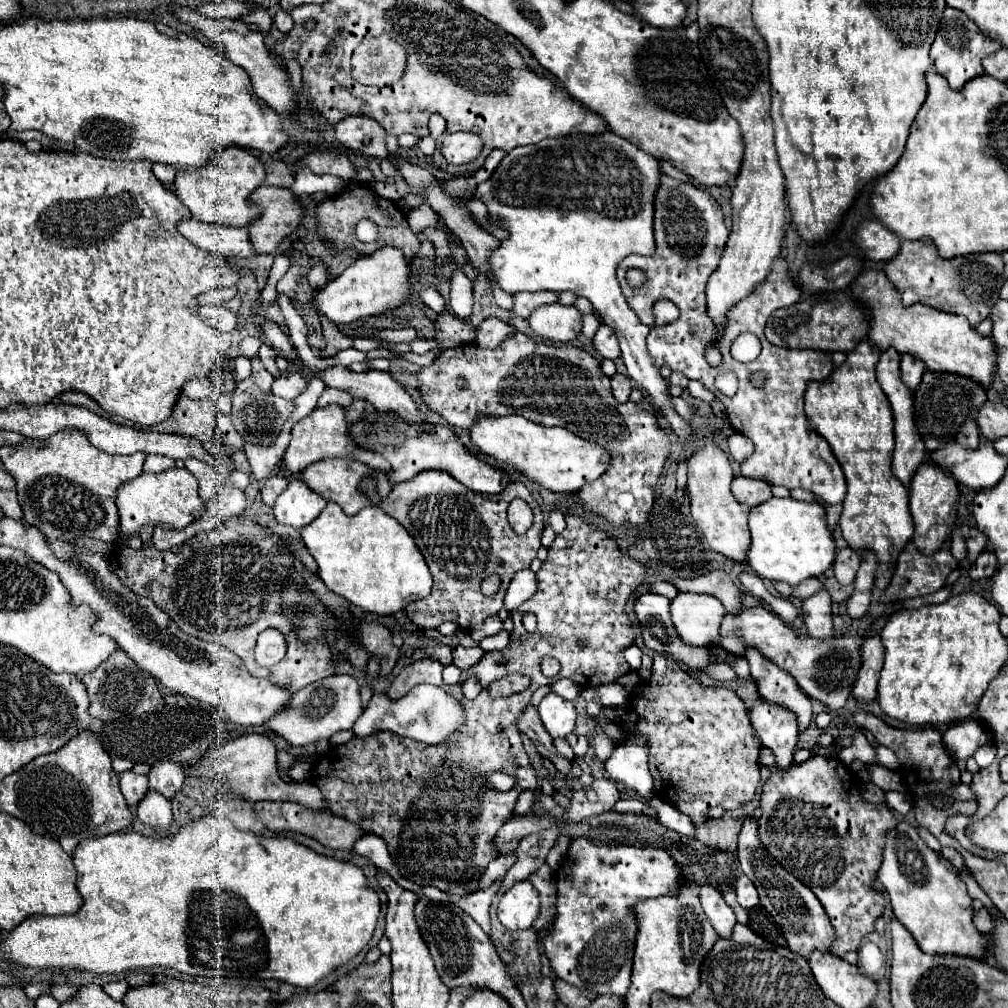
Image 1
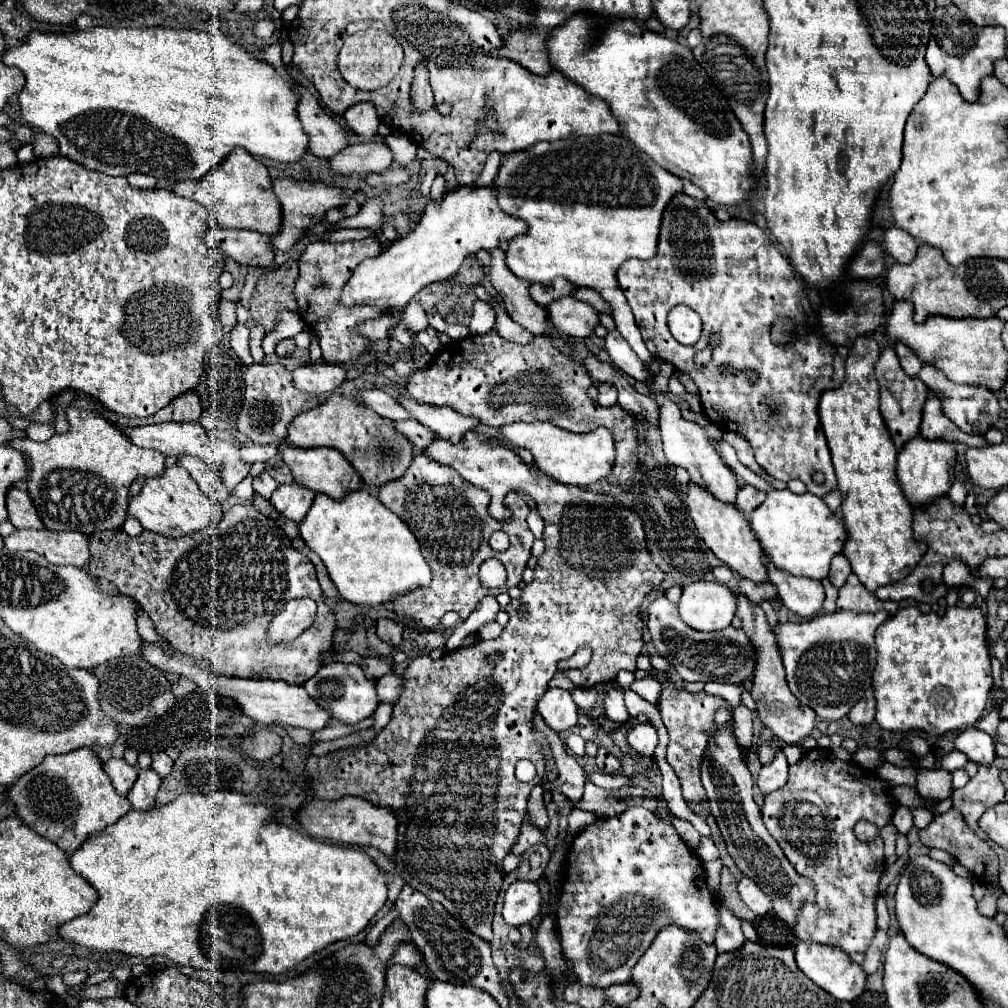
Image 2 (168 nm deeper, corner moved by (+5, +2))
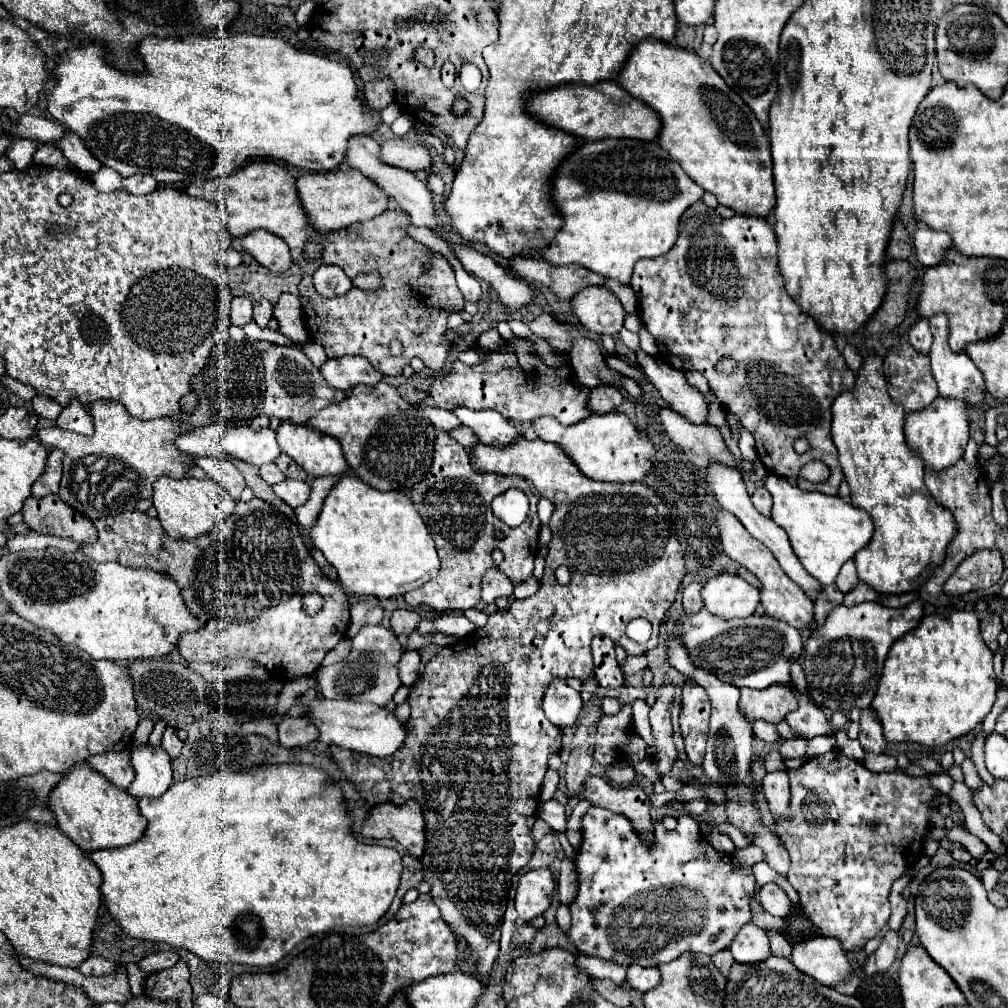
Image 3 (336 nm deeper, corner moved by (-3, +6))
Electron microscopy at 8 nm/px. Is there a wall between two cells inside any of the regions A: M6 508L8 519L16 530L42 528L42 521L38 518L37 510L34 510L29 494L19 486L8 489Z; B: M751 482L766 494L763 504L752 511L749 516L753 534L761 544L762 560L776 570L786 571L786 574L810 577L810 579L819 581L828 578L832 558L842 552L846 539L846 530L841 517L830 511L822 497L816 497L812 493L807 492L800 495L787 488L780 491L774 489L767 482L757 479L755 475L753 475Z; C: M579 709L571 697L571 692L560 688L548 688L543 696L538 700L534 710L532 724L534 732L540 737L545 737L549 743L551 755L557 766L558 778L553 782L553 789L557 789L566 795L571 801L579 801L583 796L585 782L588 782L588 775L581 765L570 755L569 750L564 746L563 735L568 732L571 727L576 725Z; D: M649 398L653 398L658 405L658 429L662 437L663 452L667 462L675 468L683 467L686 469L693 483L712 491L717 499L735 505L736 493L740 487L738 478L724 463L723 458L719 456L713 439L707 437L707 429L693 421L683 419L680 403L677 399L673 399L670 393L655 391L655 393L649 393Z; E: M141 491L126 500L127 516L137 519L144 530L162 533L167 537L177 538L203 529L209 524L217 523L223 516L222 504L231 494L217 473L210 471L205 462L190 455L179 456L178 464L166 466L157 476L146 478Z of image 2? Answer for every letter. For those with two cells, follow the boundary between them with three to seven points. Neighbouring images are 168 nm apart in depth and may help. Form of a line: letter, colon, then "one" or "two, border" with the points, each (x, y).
A: one
B: one
C: two, border (535, 709), (542, 719), (561, 736)
D: one
E: two, border (178, 463), (206, 496), (221, 504)

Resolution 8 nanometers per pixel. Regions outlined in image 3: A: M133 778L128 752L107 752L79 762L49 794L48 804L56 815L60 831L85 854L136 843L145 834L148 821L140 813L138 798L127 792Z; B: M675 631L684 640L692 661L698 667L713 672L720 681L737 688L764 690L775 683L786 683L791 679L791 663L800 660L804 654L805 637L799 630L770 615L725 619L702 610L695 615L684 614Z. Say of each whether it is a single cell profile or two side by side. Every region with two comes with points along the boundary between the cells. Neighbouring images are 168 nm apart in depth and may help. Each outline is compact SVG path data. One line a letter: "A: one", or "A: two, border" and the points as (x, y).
A: two, border (85, 762), (115, 786), (126, 790)
B: one

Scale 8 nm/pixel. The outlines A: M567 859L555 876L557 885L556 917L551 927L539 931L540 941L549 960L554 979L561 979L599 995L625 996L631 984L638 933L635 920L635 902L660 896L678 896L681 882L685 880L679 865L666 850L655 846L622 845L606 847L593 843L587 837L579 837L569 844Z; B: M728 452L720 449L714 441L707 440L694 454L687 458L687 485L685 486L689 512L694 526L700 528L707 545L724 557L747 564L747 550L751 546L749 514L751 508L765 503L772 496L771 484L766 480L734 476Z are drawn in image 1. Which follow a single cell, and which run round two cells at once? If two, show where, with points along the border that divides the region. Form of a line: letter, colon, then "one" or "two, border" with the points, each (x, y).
A: one
B: two, border (735, 478), (730, 484), (731, 492), (740, 502), (751, 507)

